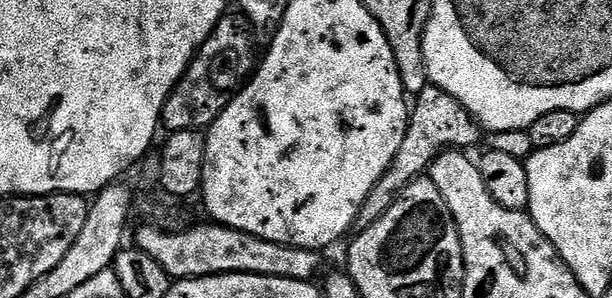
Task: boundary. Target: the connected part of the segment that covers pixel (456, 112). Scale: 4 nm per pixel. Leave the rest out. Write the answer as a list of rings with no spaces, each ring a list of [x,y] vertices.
[[[425,84],[421,93],[415,94],[414,104],[408,115],[408,130],[404,133],[402,147],[398,147],[398,155],[386,167],[382,179],[370,191],[370,195],[360,207],[360,213],[356,216],[355,228],[357,230],[370,227],[386,215],[390,203],[400,196],[411,181],[417,177],[427,174],[431,170],[432,162],[445,151],[468,151],[471,145],[482,136],[482,130],[472,116],[458,103],[458,99],[451,97],[446,91],[442,91],[437,85]]]

